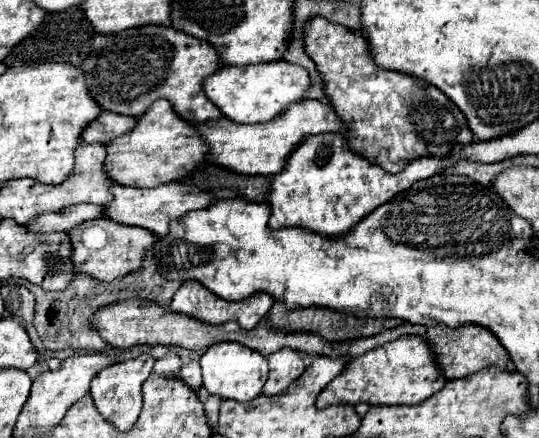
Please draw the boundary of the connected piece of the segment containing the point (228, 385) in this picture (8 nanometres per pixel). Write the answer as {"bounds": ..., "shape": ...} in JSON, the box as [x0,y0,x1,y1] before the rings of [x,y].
{"bounds":[201,342,267,402],"shape":[[[219,342],[209,346],[209,350],[201,356],[201,370],[203,386],[209,394],[237,402],[249,402],[261,394],[261,388],[267,380],[267,358],[239,342]]]}

